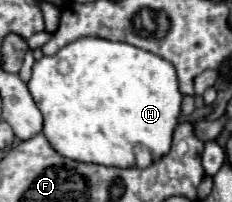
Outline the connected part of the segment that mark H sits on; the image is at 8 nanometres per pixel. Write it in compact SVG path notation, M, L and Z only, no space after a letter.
M82 37L54 55L36 59L28 91L44 117L44 135L48 143L64 157L98 163L108 167L148 167L170 151L172 133L180 119L182 93L178 91L176 69L154 53L138 49L130 43L110 41L102 37Z

